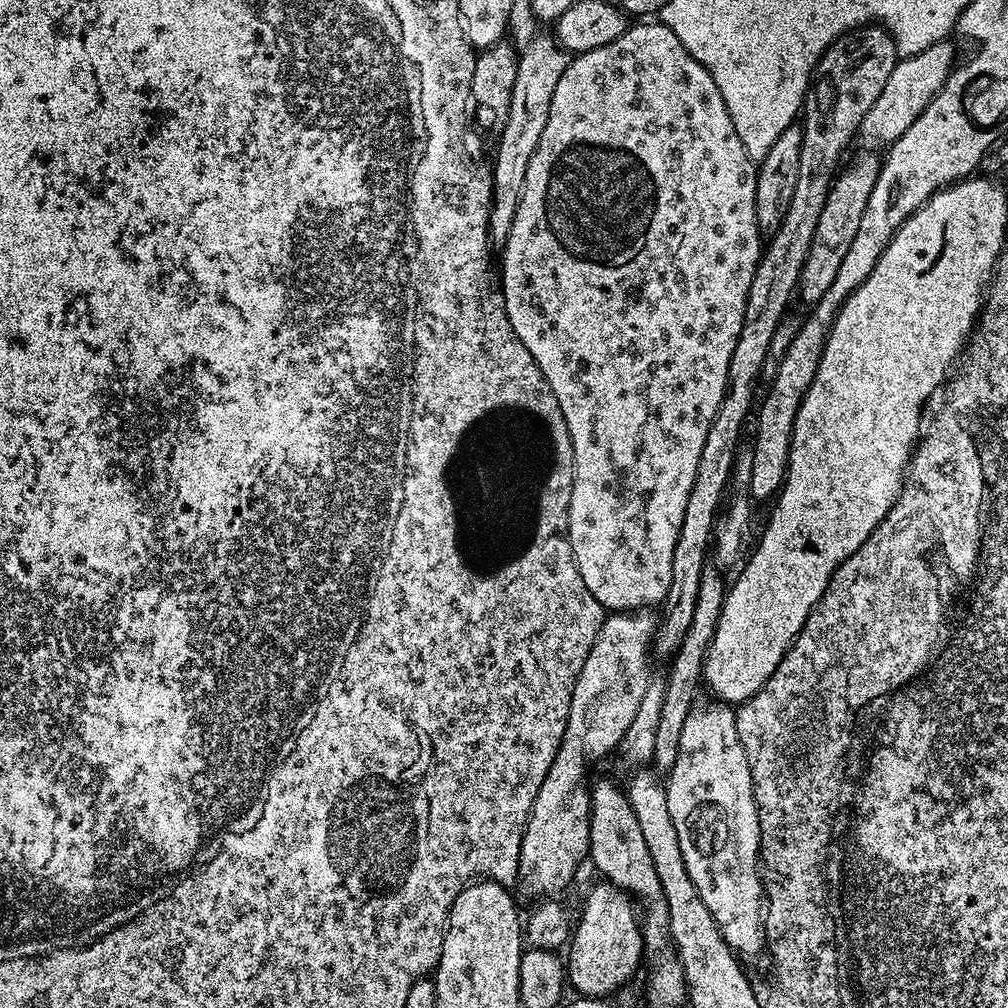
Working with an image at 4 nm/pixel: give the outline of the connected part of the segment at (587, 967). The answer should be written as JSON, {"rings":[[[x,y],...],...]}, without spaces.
{"rings":[[[599,882],[600,884],[596,884],[592,889],[588,892],[588,897],[584,900],[584,909],[580,912],[580,921],[575,921],[574,931],[570,936],[570,943],[566,948],[566,980],[569,985],[572,984],[577,988],[577,993],[580,996],[594,996],[597,998],[608,998],[613,994],[619,993],[616,992],[620,987],[623,986],[624,983],[627,982],[628,979],[631,978],[632,975],[636,972],[636,967],[639,966],[640,960],[642,964],[642,957],[645,955],[644,951],[644,934],[642,931],[642,920],[638,915],[637,905],[634,903],[631,896],[628,895],[627,892],[623,892],[620,888],[617,888],[615,884],[609,884],[607,882]]]}

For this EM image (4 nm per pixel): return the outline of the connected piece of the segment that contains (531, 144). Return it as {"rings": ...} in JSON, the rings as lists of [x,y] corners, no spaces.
{"rings":[[[537,34],[519,53],[516,65],[518,74],[514,78],[514,94],[510,94],[510,114],[504,127],[499,129],[500,141],[496,144],[496,157],[490,163],[492,174],[492,209],[488,234],[491,243],[503,246],[508,241],[514,214],[520,205],[522,190],[526,182],[526,170],[530,170],[530,158],[538,150],[542,130],[546,130],[546,118],[550,118],[550,102],[554,102],[554,90],[558,78],[562,78],[570,63],[569,53],[565,52],[551,35]]]}

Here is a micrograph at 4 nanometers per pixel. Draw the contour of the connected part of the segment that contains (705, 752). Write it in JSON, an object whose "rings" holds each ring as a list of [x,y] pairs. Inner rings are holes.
{"rings":[[[715,698],[709,701],[709,704],[693,704],[686,718],[686,726],[682,726],[682,738],[678,738],[678,758],[666,776],[668,809],[674,830],[678,830],[678,846],[682,846],[686,874],[690,874],[694,890],[698,890],[702,902],[706,902],[706,910],[710,910],[722,938],[741,957],[756,956],[766,948],[766,897],[760,859],[760,812],[756,808],[756,789],[752,783],[748,755],[738,734],[735,711]]]}

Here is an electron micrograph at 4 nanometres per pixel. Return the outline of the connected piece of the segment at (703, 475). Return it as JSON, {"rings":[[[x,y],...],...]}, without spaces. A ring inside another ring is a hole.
{"rings":[[[865,26],[839,36],[816,63],[816,71],[812,73],[812,82],[808,86],[802,109],[802,154],[798,158],[798,182],[794,186],[794,198],[790,198],[790,206],[782,222],[771,233],[772,241],[769,244],[767,241],[766,247],[761,251],[754,278],[750,282],[746,314],[742,318],[742,334],[738,334],[738,342],[734,342],[734,354],[730,356],[728,389],[722,398],[718,414],[714,416],[710,434],[706,436],[706,446],[702,448],[690,502],[686,504],[678,546],[674,548],[674,578],[662,605],[664,617],[659,617],[656,634],[652,638],[652,652],[655,655],[674,657],[684,641],[684,635],[690,630],[698,586],[706,571],[704,563],[708,560],[708,543],[711,540],[713,543],[714,529],[718,524],[716,511],[720,508],[724,487],[727,486],[728,479],[732,476],[732,467],[736,464],[736,451],[740,448],[744,423],[747,420],[749,423],[750,413],[754,408],[752,391],[756,388],[756,375],[763,370],[764,363],[769,362],[774,330],[785,319],[784,311],[787,310],[792,295],[797,295],[802,266],[806,262],[814,230],[818,230],[822,206],[826,206],[832,181],[841,167],[840,159],[851,146],[852,140],[854,144],[857,139],[862,122],[866,114],[870,114],[870,106],[878,102],[878,94],[882,94],[897,59],[896,44],[887,30],[882,26]]]}

